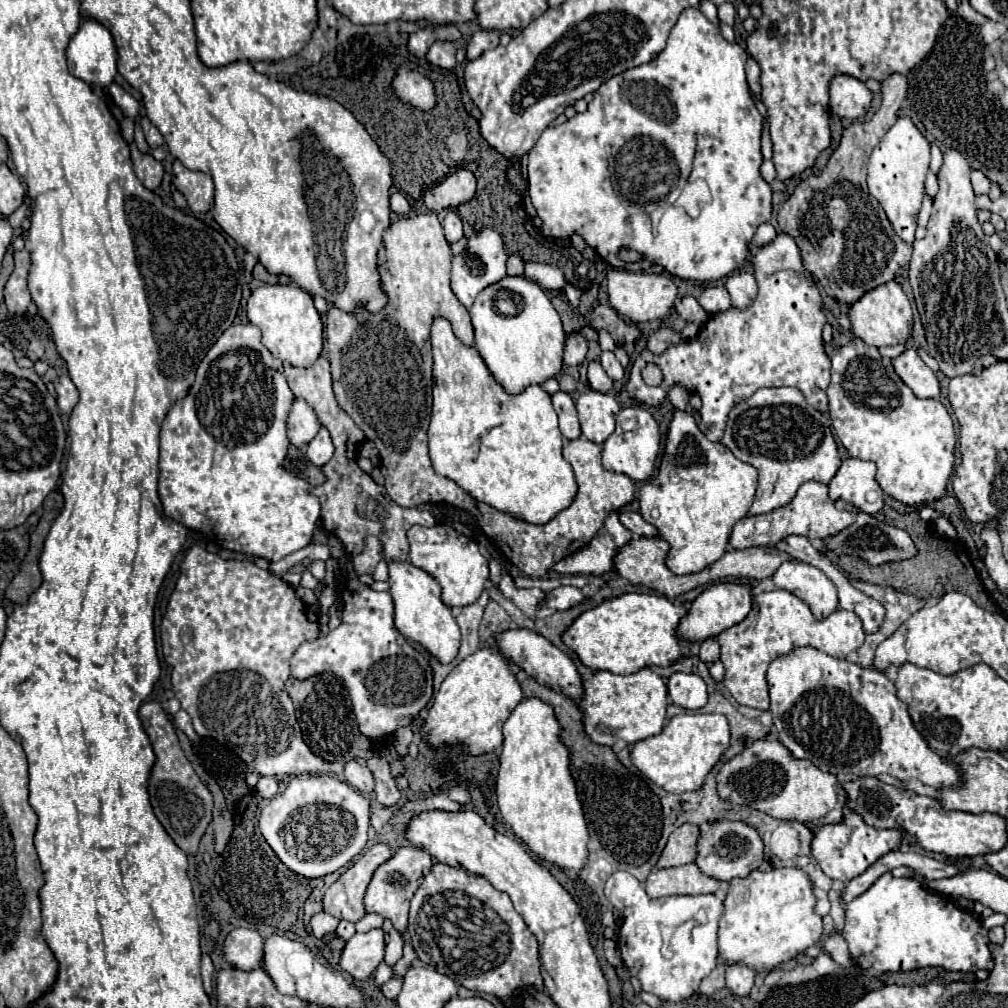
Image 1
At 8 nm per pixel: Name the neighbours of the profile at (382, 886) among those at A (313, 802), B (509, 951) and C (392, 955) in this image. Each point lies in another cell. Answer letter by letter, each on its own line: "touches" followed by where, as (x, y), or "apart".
A: apart
B: touches (412, 898)
C: touches (398, 931)

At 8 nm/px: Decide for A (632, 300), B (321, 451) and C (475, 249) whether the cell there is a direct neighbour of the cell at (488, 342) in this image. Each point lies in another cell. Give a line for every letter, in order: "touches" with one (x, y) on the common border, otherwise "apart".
A: apart
B: apart
C: touches (486, 288)

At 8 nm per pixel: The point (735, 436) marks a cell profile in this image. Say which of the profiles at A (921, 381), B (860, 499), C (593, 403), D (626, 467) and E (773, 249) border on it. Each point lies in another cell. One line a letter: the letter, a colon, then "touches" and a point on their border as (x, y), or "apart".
A: apart
B: touches (835, 473)
C: apart
D: apart
E: touches (772, 386)

